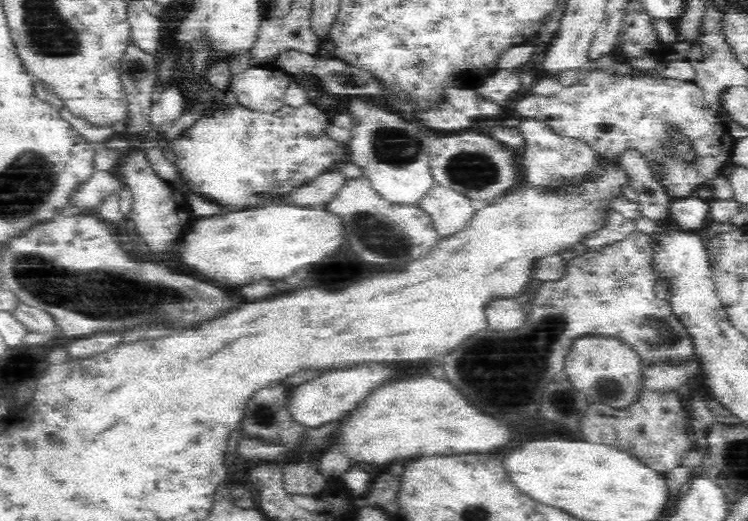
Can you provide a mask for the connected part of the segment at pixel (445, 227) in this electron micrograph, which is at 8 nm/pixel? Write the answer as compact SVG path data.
M435 186L418 205L432 221L434 230L441 239L454 236L464 230L476 214L477 206L463 196Z

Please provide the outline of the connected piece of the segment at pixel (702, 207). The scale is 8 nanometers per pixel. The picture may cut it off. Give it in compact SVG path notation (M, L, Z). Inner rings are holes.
M693 196L680 199L674 198L669 214L670 218L674 220L676 228L679 228L680 231L702 230L702 228L692 228L690 224L704 224L706 220L710 220L708 202ZM680 222L686 222L686 224L680 224Z

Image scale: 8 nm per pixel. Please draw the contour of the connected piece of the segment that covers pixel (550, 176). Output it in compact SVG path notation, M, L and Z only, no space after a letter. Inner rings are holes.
M521 118L517 129L526 137L526 148L518 152L522 161L524 183L526 185L559 185L577 181L581 176L595 167L602 157L582 139L573 139L557 133L544 121Z

